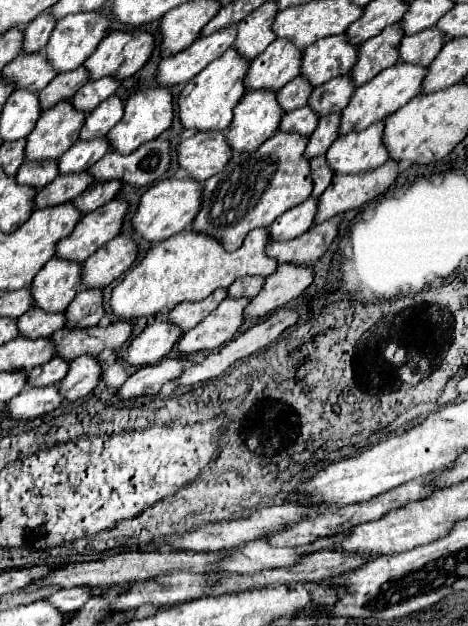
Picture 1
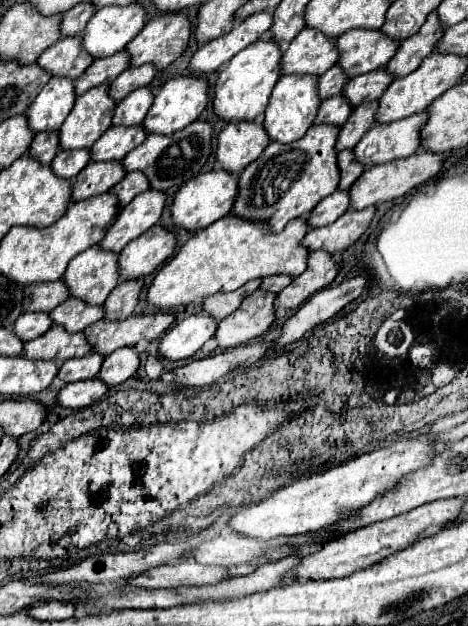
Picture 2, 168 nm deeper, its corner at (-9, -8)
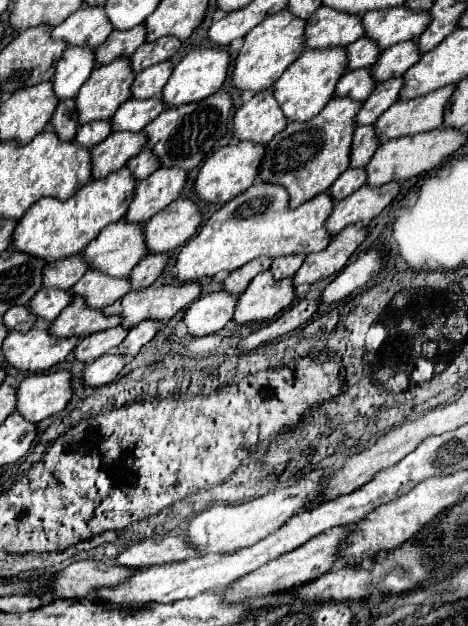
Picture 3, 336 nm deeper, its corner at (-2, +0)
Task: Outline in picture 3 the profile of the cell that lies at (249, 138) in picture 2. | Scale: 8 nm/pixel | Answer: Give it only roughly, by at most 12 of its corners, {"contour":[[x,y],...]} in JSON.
{"contour":[[274,90],[234,114],[236,140],[268,144],[288,124]]}

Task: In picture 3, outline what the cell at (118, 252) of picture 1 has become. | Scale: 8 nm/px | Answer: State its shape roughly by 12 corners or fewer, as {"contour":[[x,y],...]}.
{"contour":[[178,198],[144,224],[150,252],[172,252],[202,224],[194,198]]}

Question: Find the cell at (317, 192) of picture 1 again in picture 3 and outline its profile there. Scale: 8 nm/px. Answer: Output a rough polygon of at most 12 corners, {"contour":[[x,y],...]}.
{"contour":[[374,124],[358,126],[350,166],[366,166],[380,146]]}

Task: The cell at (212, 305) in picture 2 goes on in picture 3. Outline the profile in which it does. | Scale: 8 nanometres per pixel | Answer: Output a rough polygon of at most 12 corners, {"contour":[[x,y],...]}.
{"contour":[[272,256],[256,258],[224,280],[224,290],[242,294],[256,274],[270,268]]}

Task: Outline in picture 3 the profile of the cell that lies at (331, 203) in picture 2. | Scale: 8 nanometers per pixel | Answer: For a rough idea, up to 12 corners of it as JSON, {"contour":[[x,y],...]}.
{"contour":[[348,168],[332,186],[334,200],[366,184],[366,168]]}

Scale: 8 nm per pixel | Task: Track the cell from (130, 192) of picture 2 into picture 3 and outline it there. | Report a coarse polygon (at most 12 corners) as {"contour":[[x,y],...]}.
{"contour":[[144,148],[128,162],[138,180],[148,178],[160,168],[150,148]]}

